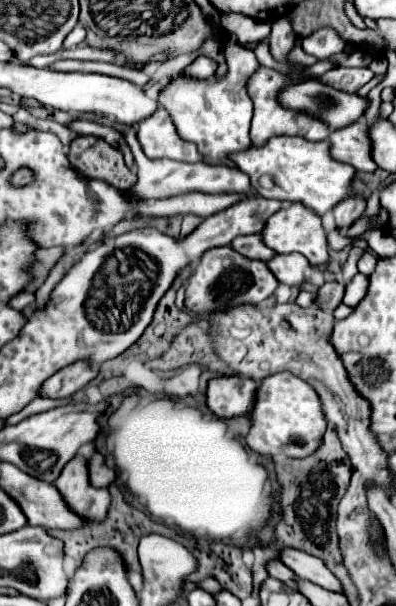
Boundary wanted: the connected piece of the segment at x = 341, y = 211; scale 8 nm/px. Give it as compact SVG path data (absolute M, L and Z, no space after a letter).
M351 195L349 199L341 201L341 203L333 209L337 229L345 231L347 227L351 227L351 225L363 215L363 211L365 211L365 201L359 199L357 195Z

